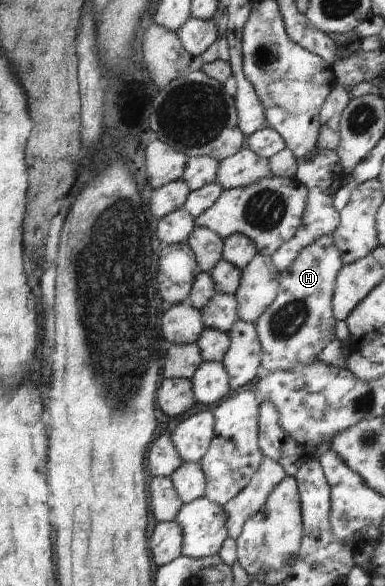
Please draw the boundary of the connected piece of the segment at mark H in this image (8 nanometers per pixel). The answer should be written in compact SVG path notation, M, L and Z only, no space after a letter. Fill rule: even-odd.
M331 235L322 236L303 248L295 262L285 272L280 272L279 294L256 322L263 373L301 370L299 366L313 364L323 348L335 339L332 296L337 274L343 266Z

